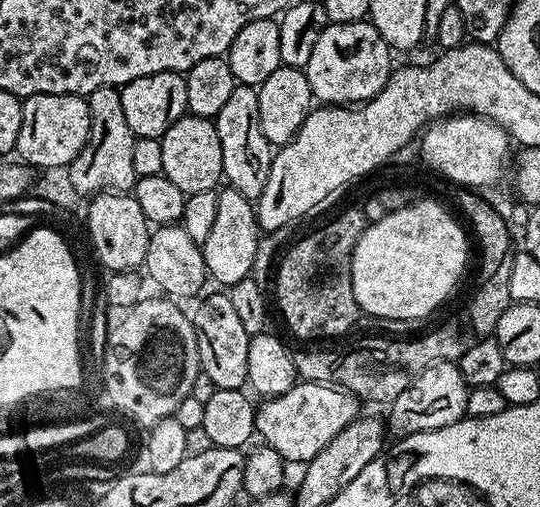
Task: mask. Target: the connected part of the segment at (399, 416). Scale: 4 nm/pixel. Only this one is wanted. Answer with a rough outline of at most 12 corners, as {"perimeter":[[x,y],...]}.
{"perimeter":[[455,362],[429,365],[389,402],[403,438],[462,420],[471,386]]}

